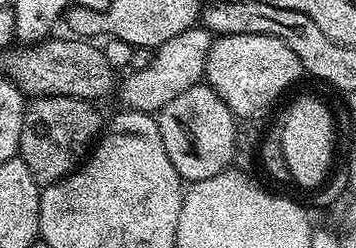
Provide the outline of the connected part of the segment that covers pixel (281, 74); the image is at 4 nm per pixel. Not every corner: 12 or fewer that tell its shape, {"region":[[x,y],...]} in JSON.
{"region":[[275,37],[214,38],[204,82],[234,117],[269,107],[303,68]]}

